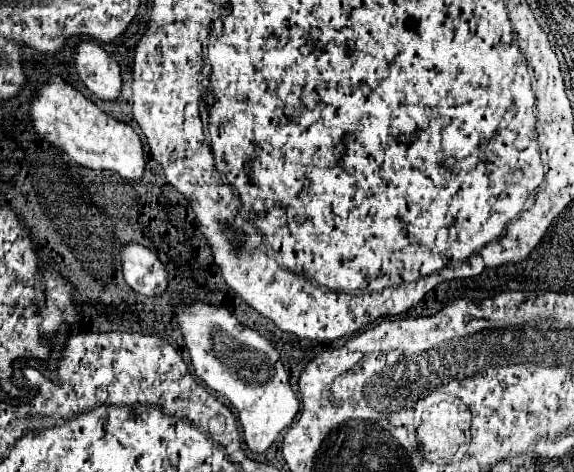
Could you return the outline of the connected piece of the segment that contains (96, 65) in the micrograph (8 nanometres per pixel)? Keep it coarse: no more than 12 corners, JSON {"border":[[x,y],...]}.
{"border":[[79,41],[75,69],[93,95],[121,93],[117,61],[95,41]]}

